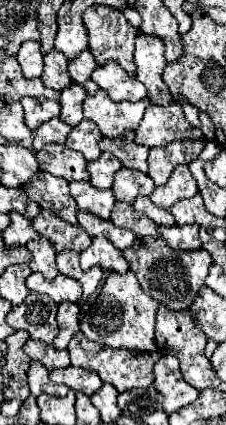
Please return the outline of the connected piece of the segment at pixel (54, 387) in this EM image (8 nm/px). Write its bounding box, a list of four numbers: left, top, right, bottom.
[29,361,69,397]

